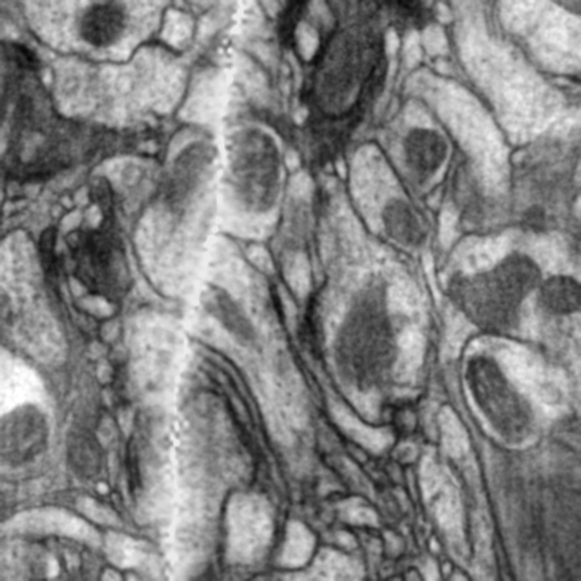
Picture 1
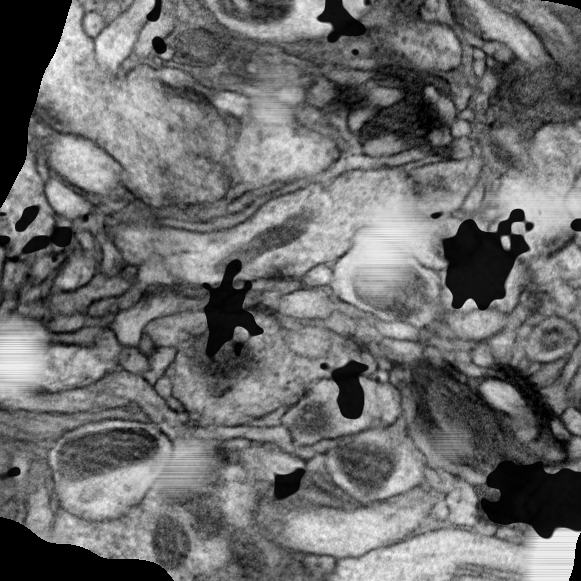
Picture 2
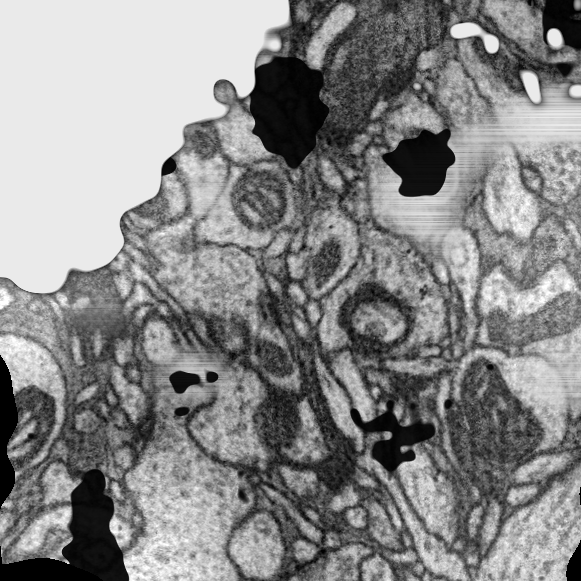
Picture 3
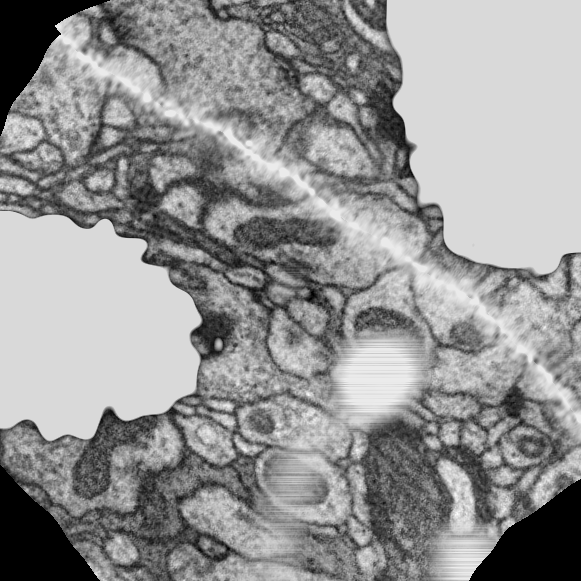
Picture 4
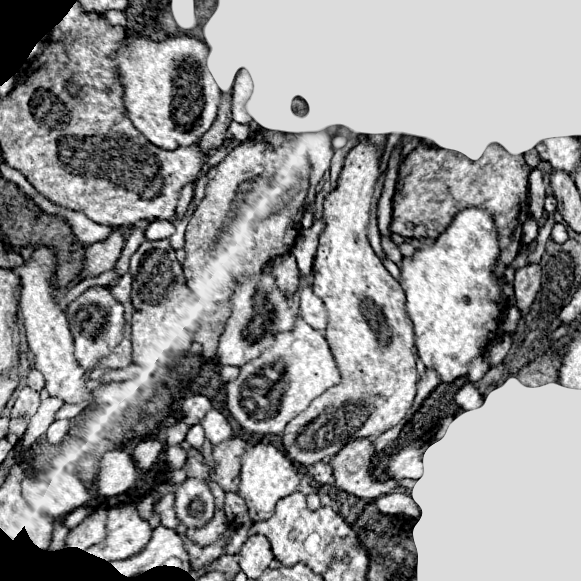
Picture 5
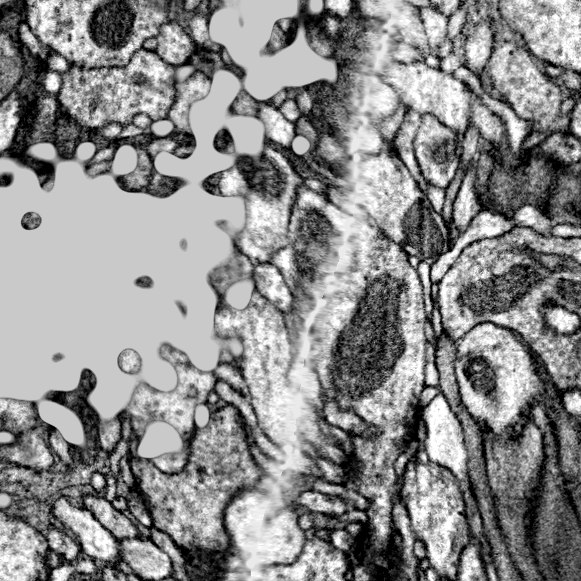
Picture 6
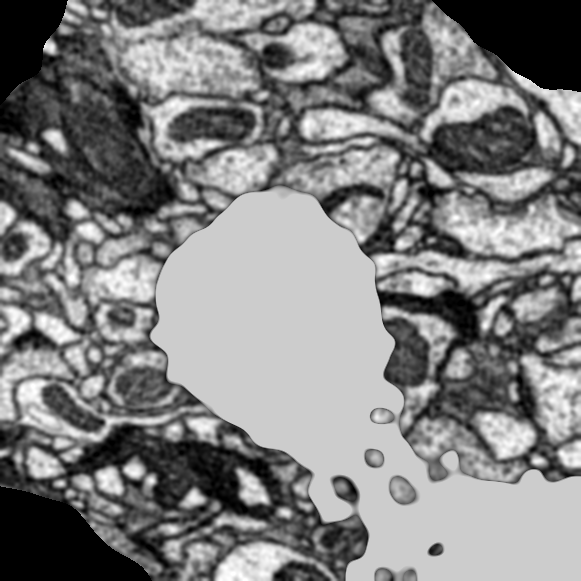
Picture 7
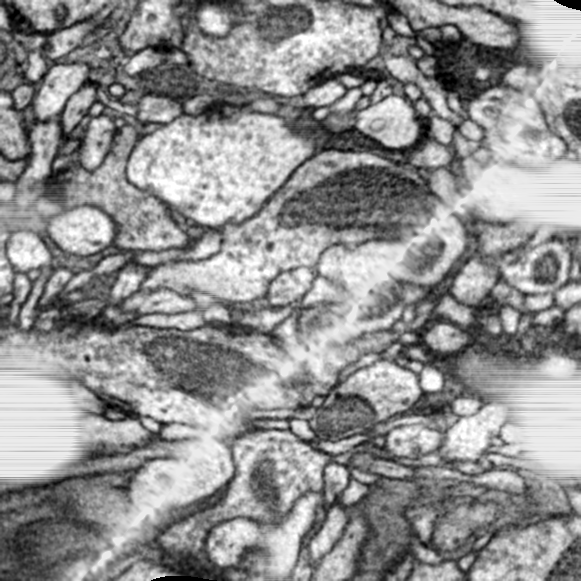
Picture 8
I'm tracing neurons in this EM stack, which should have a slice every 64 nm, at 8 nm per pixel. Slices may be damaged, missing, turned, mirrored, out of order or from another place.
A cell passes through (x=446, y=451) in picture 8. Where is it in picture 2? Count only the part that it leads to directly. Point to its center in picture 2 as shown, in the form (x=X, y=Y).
(x=339, y=534)

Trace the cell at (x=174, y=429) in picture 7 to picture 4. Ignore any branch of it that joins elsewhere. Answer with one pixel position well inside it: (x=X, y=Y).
(x=389, y=187)

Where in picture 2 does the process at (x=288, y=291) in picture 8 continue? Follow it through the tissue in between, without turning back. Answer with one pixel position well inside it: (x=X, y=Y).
(x=319, y=275)

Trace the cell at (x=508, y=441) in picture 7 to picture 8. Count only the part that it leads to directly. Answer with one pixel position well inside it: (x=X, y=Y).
(x=84, y=231)

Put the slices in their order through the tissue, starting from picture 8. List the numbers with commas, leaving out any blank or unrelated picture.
8, 6, 5, 1, 2, 4, 3, 7

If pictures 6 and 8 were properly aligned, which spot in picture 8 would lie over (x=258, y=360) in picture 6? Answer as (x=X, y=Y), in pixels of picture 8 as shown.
(x=225, y=271)

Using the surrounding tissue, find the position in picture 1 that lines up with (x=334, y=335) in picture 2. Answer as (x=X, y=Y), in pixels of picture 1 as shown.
(x=319, y=227)

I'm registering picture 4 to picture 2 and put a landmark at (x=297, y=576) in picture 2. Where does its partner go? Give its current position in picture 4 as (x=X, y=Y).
(x=188, y=553)

